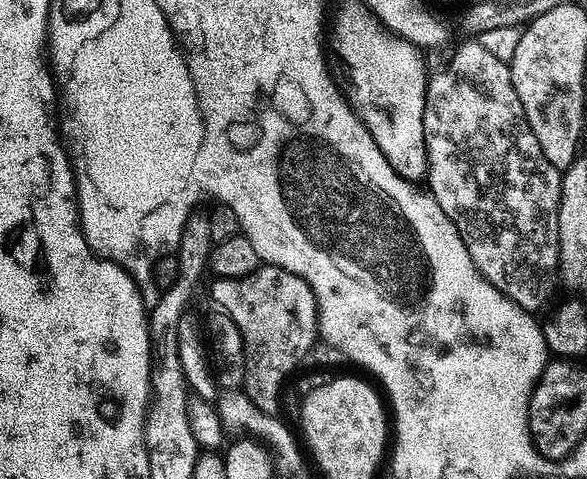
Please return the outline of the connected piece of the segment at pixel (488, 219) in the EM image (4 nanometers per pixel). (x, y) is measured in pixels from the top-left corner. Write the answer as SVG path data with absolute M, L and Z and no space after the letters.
M478 40L461 41L461 46L456 55L448 62L445 70L440 70L431 75L428 79L428 91L426 92L426 104L424 105L424 139L426 140L426 152L428 153L428 172L426 175L426 186L430 193L438 200L438 204L442 208L442 212L446 212L446 216L450 216L450 220L458 228L458 232L462 236L462 240L466 244L466 252L470 252L470 260L474 260L474 264L482 272L484 279L490 284L494 284L494 288L498 288L510 300L514 300L514 304L518 304L522 309L529 312L537 312L548 302L548 297L552 294L552 289L558 286L558 200L560 199L560 176L561 171L554 168L554 164L550 164L550 160L546 160L546 156L542 156L542 147L538 144L538 139L534 137L534 132L530 132L530 124L526 120L526 112L522 108L522 100L518 100L518 92L514 88L514 80L509 63L498 60L498 56L493 56L491 52L486 52L486 48L482 48L482 44Z

